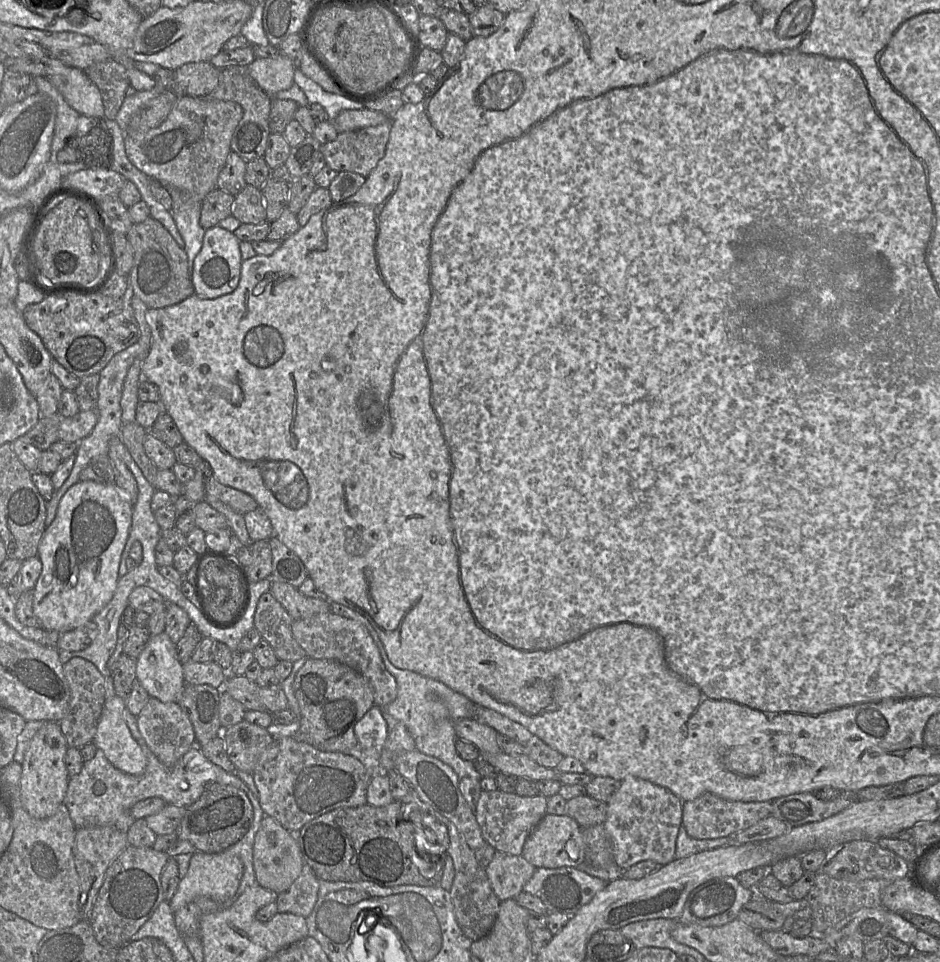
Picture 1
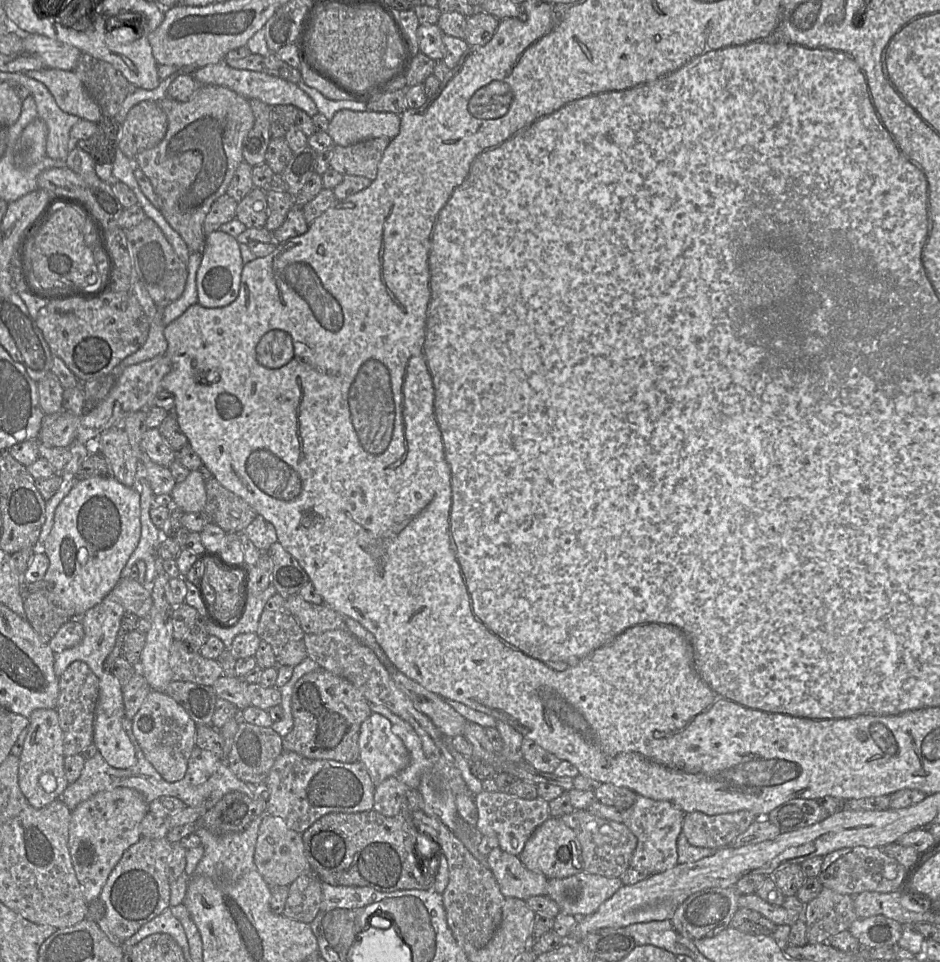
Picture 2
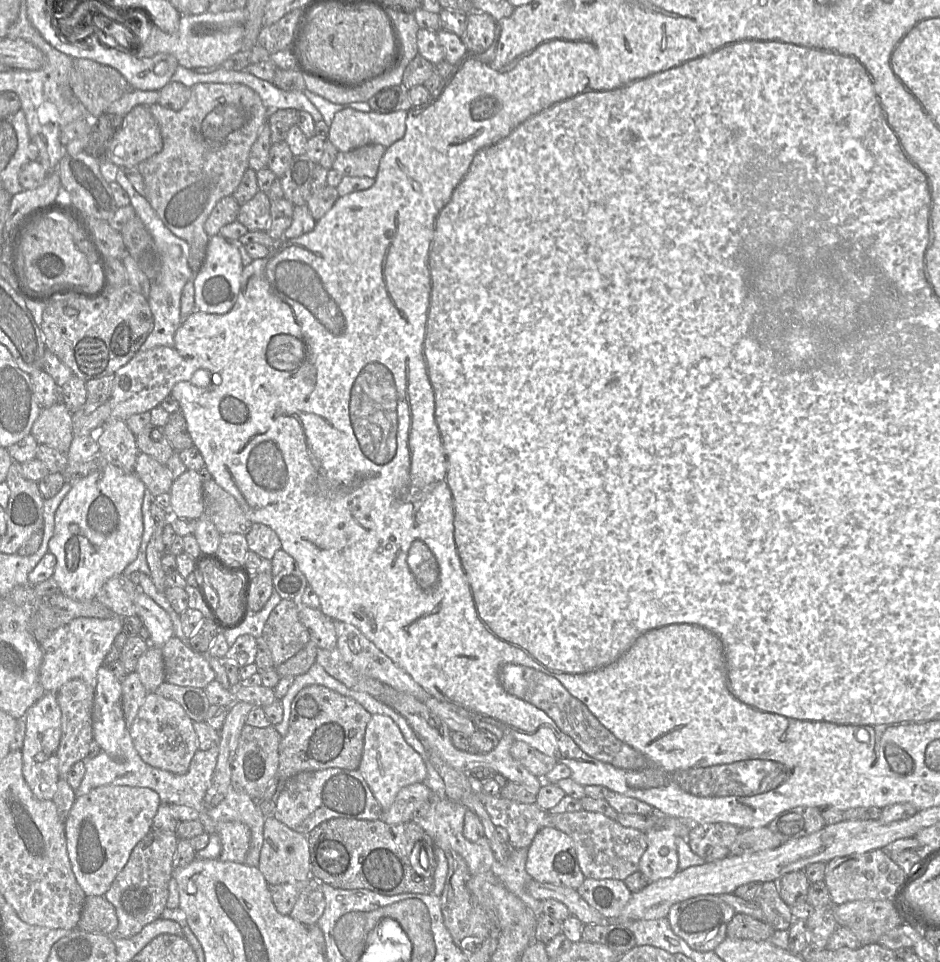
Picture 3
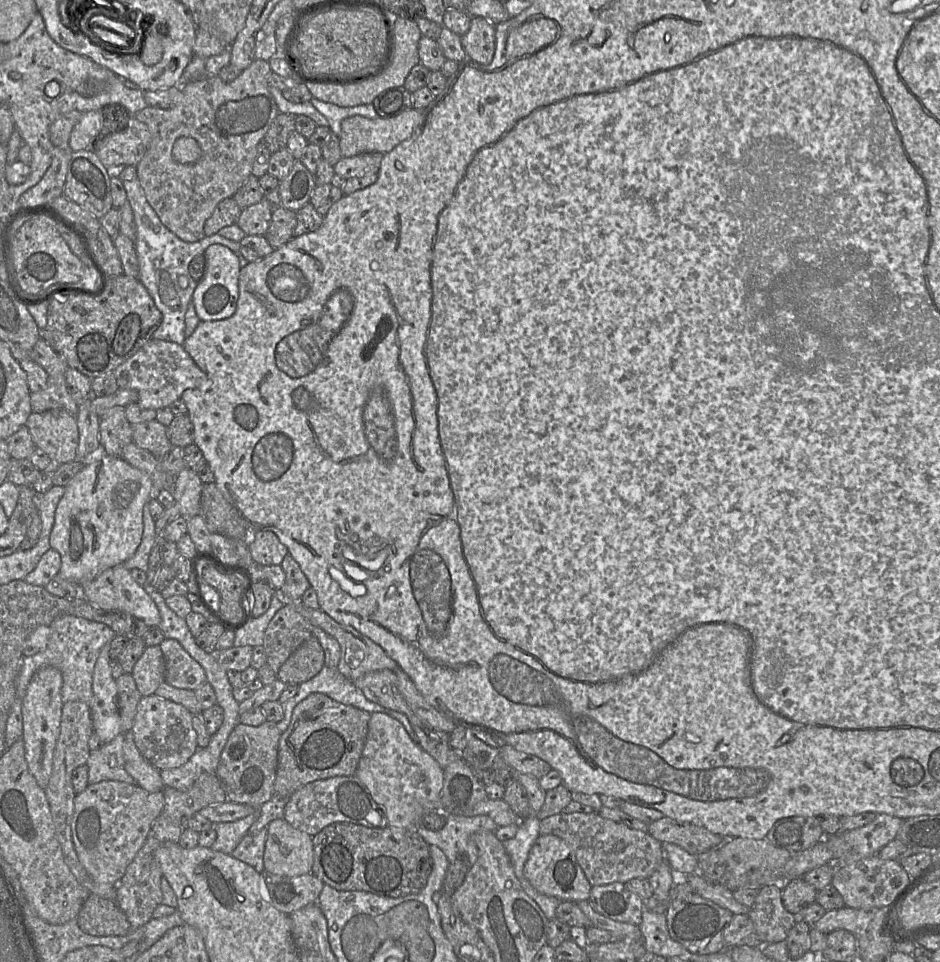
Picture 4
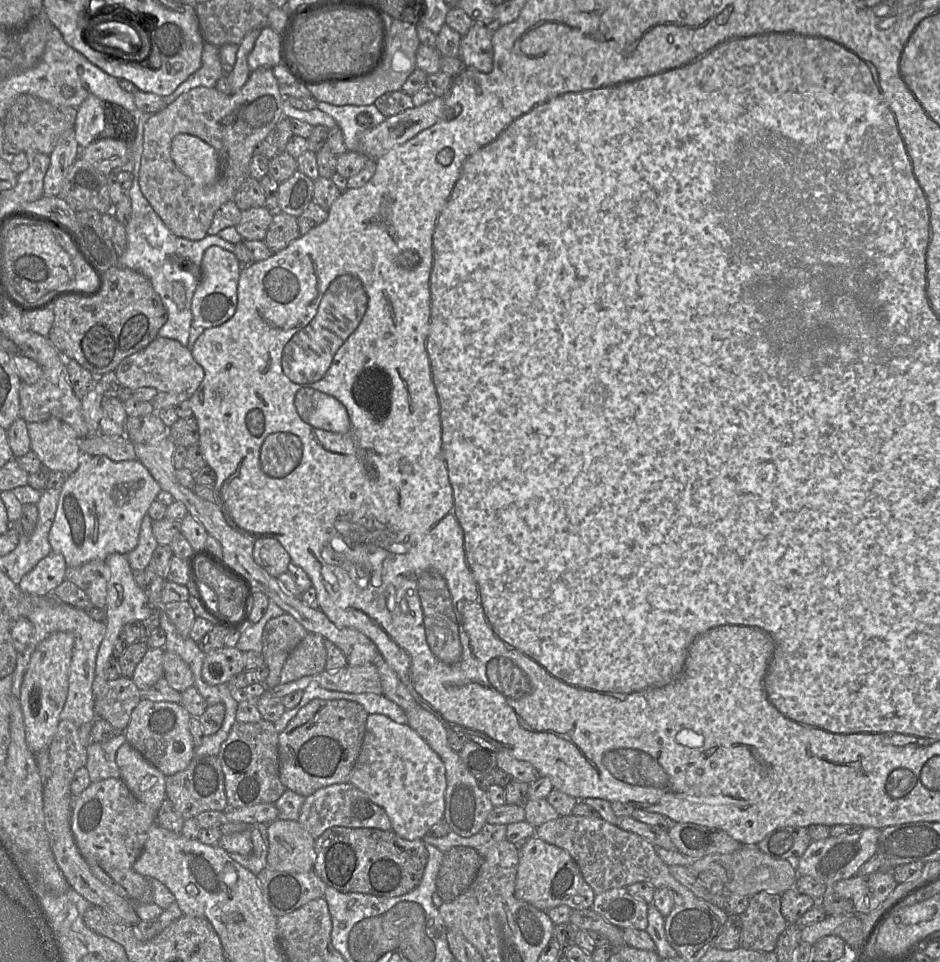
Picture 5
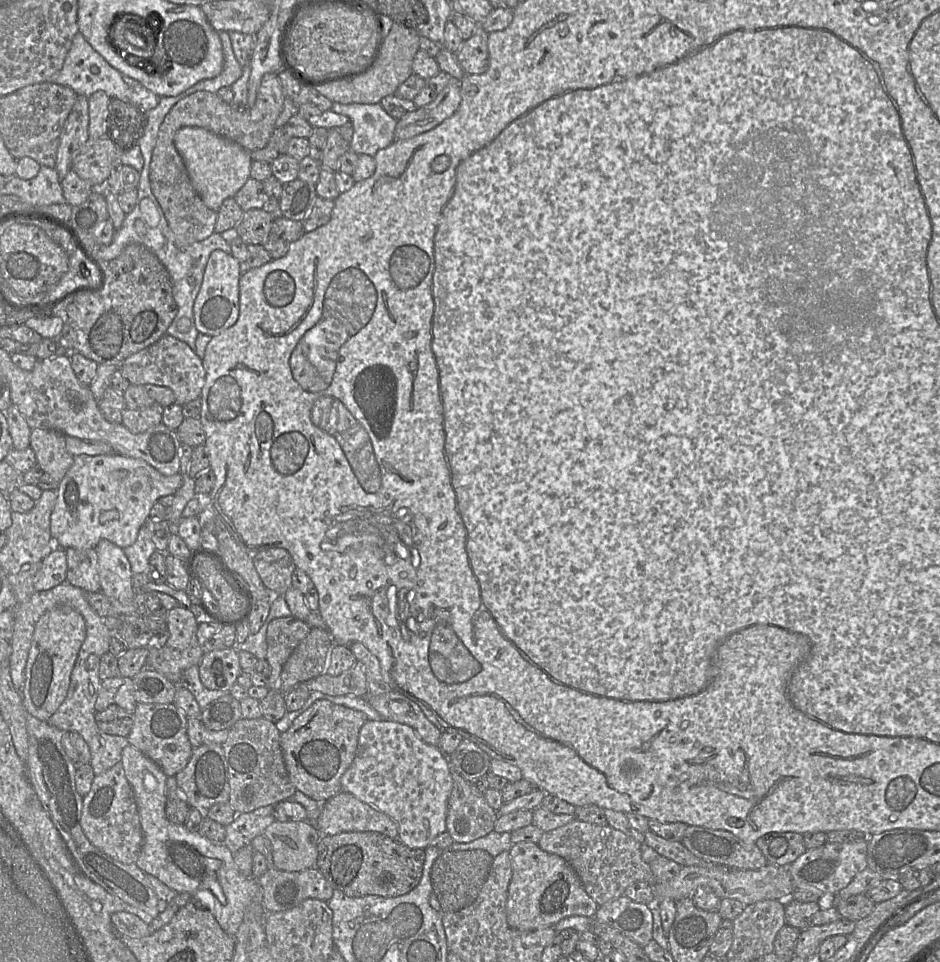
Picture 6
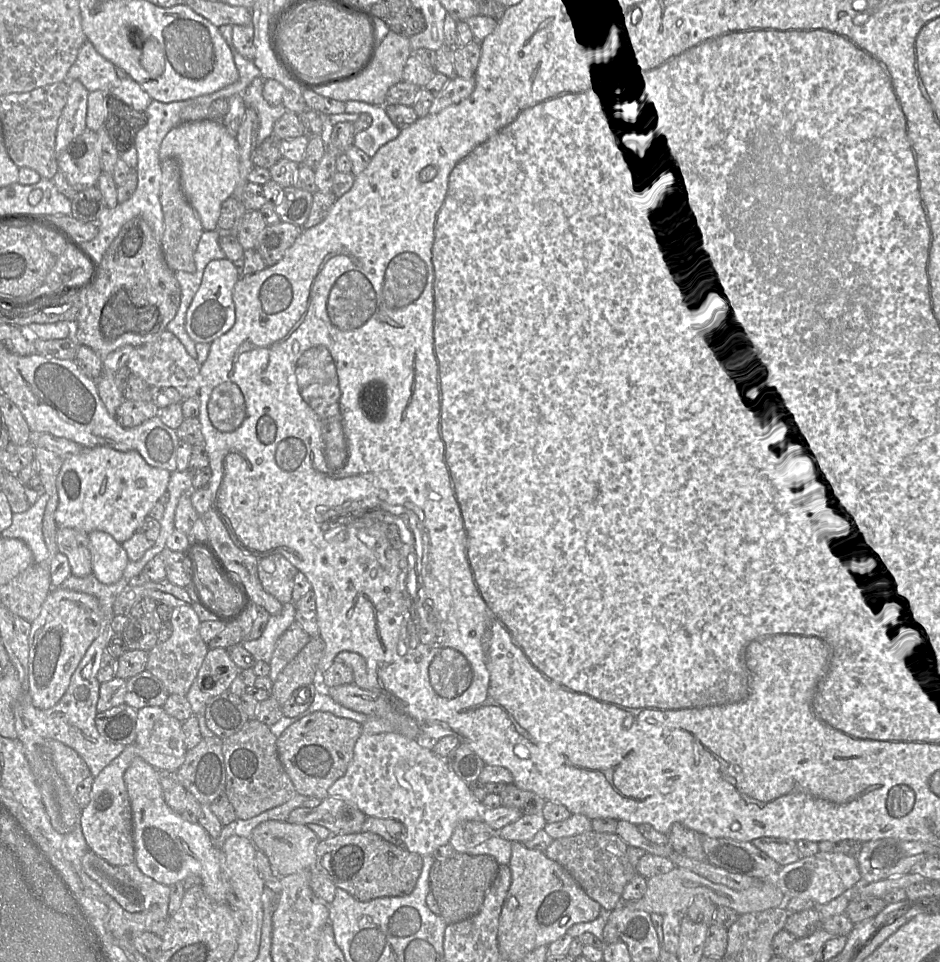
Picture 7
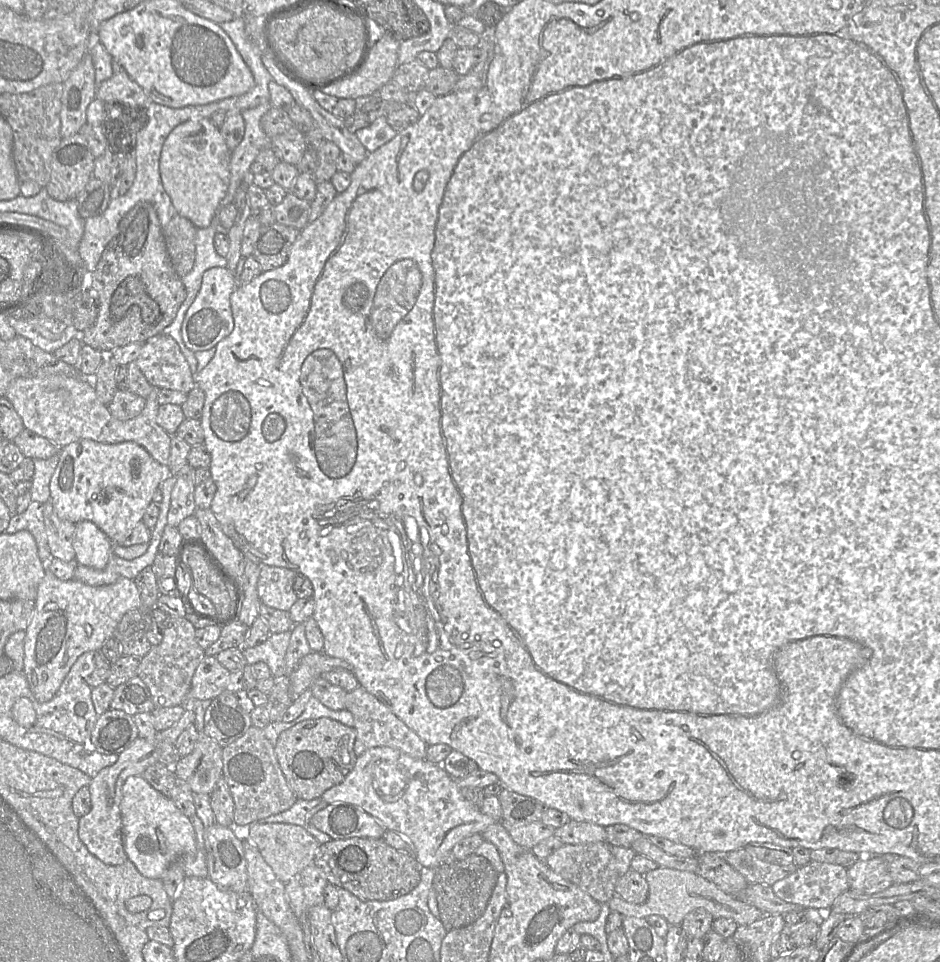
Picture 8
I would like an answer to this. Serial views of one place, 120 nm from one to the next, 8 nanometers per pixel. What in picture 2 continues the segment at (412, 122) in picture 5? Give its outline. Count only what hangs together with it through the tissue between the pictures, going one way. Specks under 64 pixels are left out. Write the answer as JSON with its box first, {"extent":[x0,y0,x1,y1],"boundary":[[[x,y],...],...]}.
{"extent":[327,109,400,146],"boundary":[[[342,109],[335,113],[327,133],[335,145],[349,146],[367,139],[393,139],[399,130],[400,116],[397,114]]]}

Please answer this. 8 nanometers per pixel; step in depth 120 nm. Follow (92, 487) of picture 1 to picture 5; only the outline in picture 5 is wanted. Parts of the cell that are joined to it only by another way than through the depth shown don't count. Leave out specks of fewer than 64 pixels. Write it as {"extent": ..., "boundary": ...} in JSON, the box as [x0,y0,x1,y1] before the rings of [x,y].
{"extent":[49,455,161,567],"boundary":[[[83,455],[80,466],[70,474],[60,490],[49,532],[52,551],[64,556],[67,567],[77,567],[92,560],[105,561],[113,553],[126,555],[138,545],[142,520],[161,491],[158,482],[138,459],[113,461],[107,456]]]}

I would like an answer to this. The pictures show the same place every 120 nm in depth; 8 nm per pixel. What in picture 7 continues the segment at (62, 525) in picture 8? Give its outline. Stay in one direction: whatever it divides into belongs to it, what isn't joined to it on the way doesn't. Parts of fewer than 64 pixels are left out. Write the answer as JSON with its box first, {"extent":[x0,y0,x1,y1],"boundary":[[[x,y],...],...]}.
{"extent":[56,528,92,577],"boundary":[[[58,528],[56,543],[58,551],[68,559],[71,575],[85,577],[92,574],[92,557],[87,533],[72,528]]]}

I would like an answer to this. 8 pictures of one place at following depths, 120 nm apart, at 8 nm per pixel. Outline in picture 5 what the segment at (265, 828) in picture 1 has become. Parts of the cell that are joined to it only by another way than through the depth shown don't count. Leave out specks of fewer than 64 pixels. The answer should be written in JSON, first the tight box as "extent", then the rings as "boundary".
{"extent":[267,819,316,872],"boundary":[[[276,819],[267,825],[267,867],[280,872],[308,872],[316,860],[315,838],[295,820]]]}

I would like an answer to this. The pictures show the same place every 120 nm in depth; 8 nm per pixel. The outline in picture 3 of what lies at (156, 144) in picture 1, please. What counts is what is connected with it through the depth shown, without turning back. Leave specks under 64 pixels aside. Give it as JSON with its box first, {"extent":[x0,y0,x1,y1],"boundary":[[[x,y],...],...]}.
{"extent":[137,83,270,275],"boundary":[[[199,83],[192,86],[188,101],[178,111],[159,103],[152,104],[150,111],[160,127],[163,148],[137,166],[144,179],[146,199],[165,226],[188,243],[188,265],[194,275],[197,275],[205,261],[210,239],[204,224],[216,203],[226,196],[232,196],[241,182],[249,168],[251,148],[267,122],[270,111],[251,88],[243,84],[223,83]]]}

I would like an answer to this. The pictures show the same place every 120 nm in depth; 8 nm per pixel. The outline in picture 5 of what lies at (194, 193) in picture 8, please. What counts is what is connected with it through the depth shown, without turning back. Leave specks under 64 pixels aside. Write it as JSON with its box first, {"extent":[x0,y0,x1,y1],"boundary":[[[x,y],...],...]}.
{"extent":[171,134,219,186],"boundary":[[[178,134],[172,140],[171,156],[178,169],[200,186],[213,185],[219,178],[219,159],[215,149],[190,134]]]}

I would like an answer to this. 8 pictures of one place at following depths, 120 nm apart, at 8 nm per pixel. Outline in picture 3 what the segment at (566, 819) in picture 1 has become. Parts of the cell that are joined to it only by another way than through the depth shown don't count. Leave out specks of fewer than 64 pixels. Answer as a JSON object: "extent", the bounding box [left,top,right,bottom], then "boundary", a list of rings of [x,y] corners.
{"extent":[526,826,586,890],"boundary":[[[551,826],[541,828],[528,847],[526,871],[536,881],[576,890],[586,878],[572,838]]]}

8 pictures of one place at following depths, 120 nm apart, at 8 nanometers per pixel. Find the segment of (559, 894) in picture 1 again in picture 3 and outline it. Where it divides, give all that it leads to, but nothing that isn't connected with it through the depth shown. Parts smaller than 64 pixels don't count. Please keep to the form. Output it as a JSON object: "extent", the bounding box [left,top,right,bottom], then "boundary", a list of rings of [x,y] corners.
{"extent":[577,878,632,919],"boundary":[[[585,878],[577,892],[608,919],[617,919],[632,896],[626,884],[617,879]]]}

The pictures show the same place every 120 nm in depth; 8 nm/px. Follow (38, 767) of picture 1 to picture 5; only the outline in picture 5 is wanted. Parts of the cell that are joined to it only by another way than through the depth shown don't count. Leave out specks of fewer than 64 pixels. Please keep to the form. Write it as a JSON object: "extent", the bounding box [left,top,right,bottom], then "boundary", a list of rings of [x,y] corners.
{"extent":[19,632,74,753],"boundary":[[[54,632],[42,640],[31,655],[29,665],[21,685],[19,702],[23,714],[26,742],[34,753],[49,749],[60,722],[60,713],[68,694],[68,677],[74,647],[74,636],[69,632]]]}

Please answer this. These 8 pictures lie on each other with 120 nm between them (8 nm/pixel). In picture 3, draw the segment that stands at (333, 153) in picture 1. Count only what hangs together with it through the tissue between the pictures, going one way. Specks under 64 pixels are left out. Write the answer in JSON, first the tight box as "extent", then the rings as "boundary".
{"extent":[332,144,385,180],"boundary":[[[369,144],[349,152],[338,152],[332,169],[343,177],[368,177],[375,180],[385,150],[381,144]]]}

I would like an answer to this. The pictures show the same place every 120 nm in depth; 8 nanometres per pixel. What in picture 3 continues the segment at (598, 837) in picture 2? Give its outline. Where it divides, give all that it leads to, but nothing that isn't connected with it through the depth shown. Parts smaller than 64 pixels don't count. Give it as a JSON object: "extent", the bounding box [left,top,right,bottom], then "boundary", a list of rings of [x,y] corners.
{"extent":[547,809,647,881],"boundary":[[[583,809],[549,814],[547,826],[559,829],[572,838],[580,868],[586,878],[624,881],[639,870],[639,861],[647,849],[645,833],[633,827],[624,827],[616,820],[598,812]]]}

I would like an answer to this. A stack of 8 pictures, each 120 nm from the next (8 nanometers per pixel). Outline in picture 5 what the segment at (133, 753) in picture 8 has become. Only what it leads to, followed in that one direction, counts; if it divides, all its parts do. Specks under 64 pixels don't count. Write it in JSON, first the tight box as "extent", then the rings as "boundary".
{"extent":[71,778,156,869],"boundary":[[[107,778],[91,782],[74,798],[71,830],[84,859],[96,859],[117,869],[131,869],[144,849],[156,815],[156,811],[134,796],[121,778]]]}

